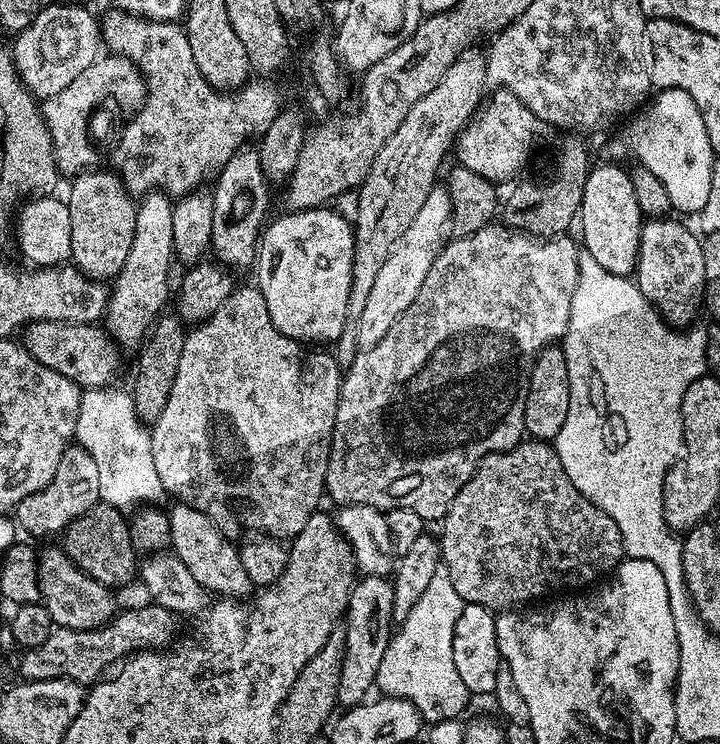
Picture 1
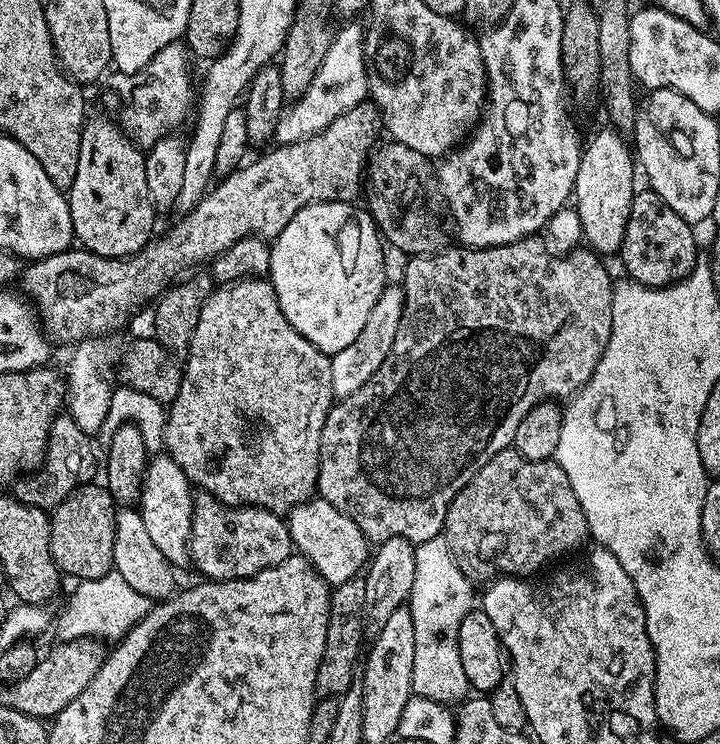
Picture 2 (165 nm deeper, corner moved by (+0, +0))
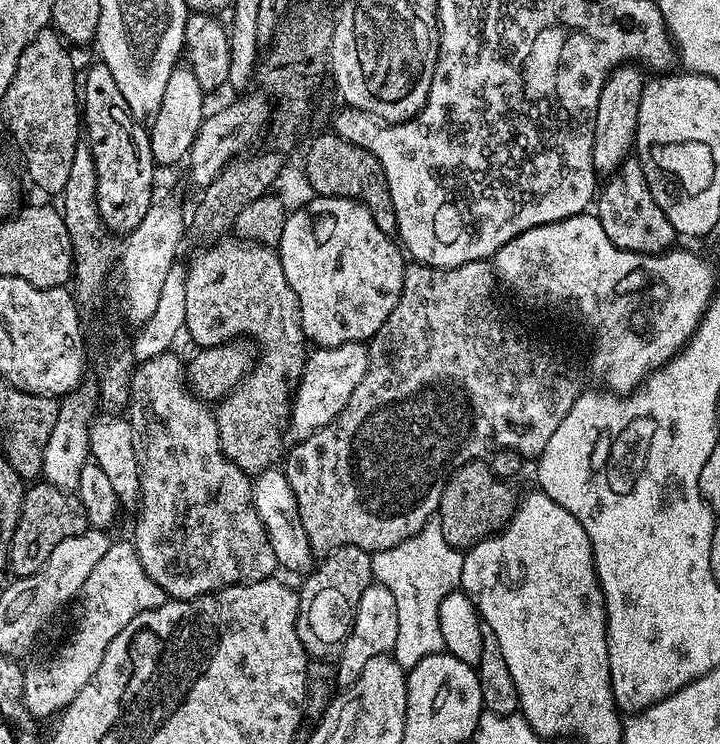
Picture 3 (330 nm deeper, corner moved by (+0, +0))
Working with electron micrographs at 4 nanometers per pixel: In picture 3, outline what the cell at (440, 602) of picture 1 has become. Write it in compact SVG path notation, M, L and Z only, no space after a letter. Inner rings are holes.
M439 523L427 524L418 534L406 538L390 550L372 553L372 575L375 583L386 584L398 606L398 638L391 655L405 670L418 666L422 658L445 651L442 630L438 626L438 610L446 594L460 588L464 552L446 542Z

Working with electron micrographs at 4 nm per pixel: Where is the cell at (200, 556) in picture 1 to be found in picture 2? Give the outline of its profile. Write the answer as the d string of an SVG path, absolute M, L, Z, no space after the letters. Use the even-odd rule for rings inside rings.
M156 454L147 461L144 471L143 492L138 501L138 511L154 546L162 550L164 557L174 566L188 564L188 543L192 537L192 501L194 488L184 473L167 454Z

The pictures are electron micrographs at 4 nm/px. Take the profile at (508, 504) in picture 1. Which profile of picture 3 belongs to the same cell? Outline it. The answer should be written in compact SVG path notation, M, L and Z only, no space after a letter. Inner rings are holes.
M483 459L472 460L449 475L440 499L438 523L446 542L461 550L473 548L479 540L493 536L516 513L518 492L507 480L500 480Z

